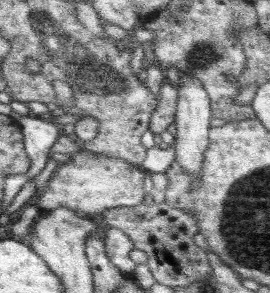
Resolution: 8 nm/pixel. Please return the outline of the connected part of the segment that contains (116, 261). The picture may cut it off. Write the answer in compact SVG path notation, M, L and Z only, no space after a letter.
M110 227L105 233L103 242L109 261L119 268L123 274L134 275L137 264L129 257L129 252L134 248L134 245L127 234L115 227Z

